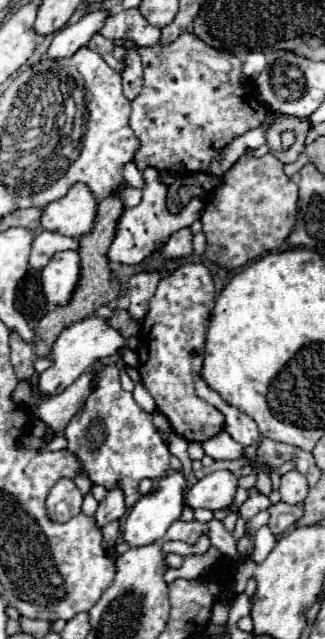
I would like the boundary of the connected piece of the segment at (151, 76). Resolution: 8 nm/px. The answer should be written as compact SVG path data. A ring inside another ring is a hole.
M192 33L180 35L170 45L138 47L132 42L127 44L138 51L144 65L144 87L142 93L132 101L130 115L130 127L140 139L140 149L134 157L138 169L152 165L158 171L170 171L170 167L184 167L190 173L204 171L216 151L224 149L234 137L244 135L246 131L256 129L260 123L274 117L274 113L256 97L250 83L242 75L240 59L236 55L208 47Z

